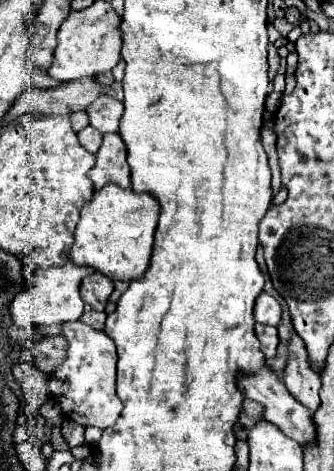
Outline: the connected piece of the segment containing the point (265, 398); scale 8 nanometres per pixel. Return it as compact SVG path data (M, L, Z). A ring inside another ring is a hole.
M263 367L257 375L241 377L241 379L239 379L239 387L243 389L243 393L245 393L247 399L259 401L259 403L265 407L265 419L267 419L269 423L277 425L287 437L295 439L295 441L301 443L301 445L313 443L313 417L311 417L311 411L305 411L305 407L301 407L301 403L297 403L297 401L289 395L289 391L285 391L283 381L281 381L269 367Z

